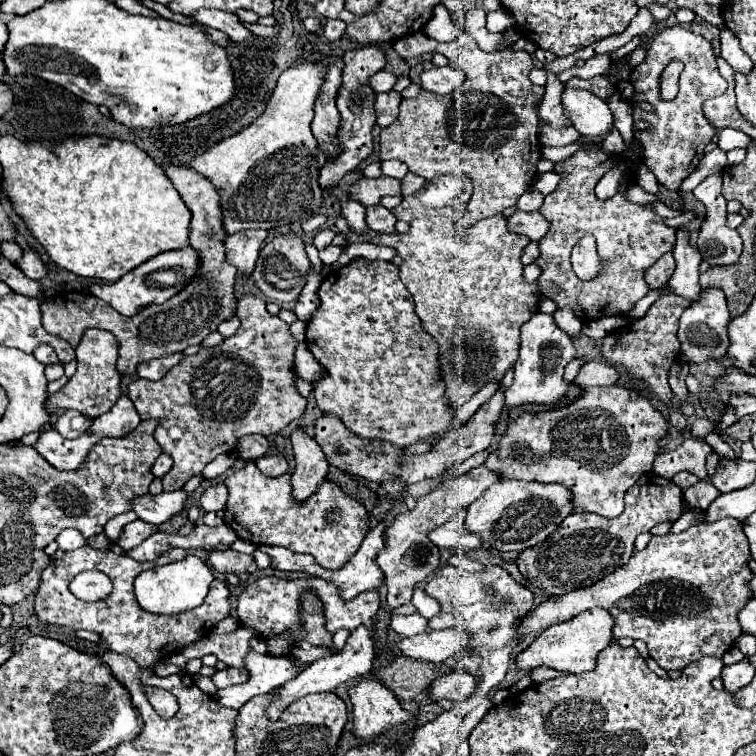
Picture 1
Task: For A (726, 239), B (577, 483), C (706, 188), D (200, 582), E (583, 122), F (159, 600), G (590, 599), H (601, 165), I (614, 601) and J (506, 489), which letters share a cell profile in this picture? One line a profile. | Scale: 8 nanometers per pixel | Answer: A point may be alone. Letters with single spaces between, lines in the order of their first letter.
A C
B
D F
E
G I
H
J

